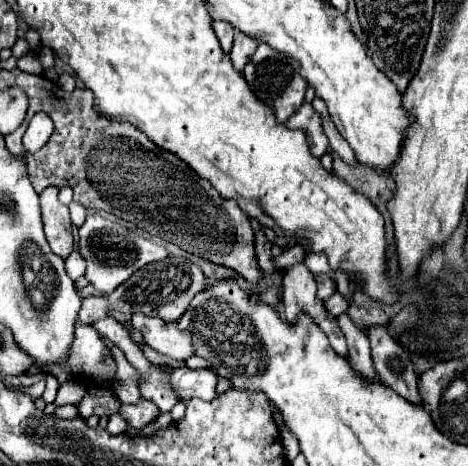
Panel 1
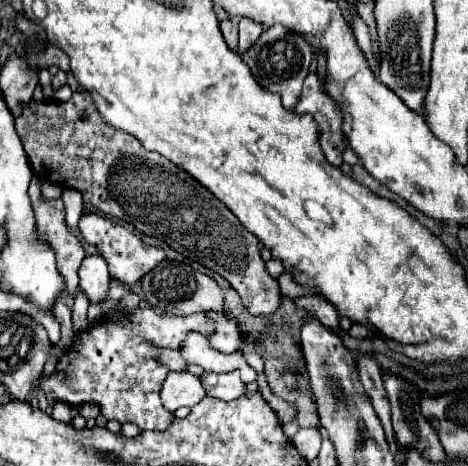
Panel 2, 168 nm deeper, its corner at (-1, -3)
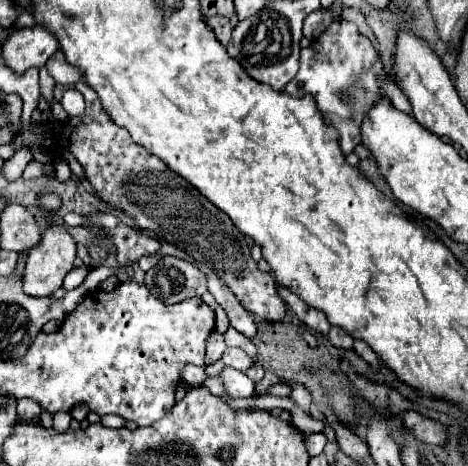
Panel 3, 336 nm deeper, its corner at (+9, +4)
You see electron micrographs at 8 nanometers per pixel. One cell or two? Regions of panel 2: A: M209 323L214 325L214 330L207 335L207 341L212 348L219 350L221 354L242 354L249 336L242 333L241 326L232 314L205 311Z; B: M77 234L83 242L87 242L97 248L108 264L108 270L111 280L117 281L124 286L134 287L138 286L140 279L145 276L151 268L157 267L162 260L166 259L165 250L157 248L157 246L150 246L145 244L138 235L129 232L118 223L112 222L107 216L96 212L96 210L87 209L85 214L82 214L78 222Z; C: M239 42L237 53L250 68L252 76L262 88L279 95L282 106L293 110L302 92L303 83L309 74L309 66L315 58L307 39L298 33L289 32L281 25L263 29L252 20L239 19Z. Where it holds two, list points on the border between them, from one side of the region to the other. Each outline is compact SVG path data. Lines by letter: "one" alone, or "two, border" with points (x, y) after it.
A: one
B: one
C: two, border (263, 29), (250, 47), (240, 54)

